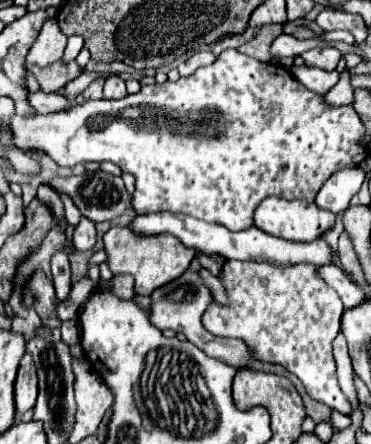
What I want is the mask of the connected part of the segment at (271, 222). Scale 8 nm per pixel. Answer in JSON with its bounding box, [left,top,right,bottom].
[254,197,336,243]

